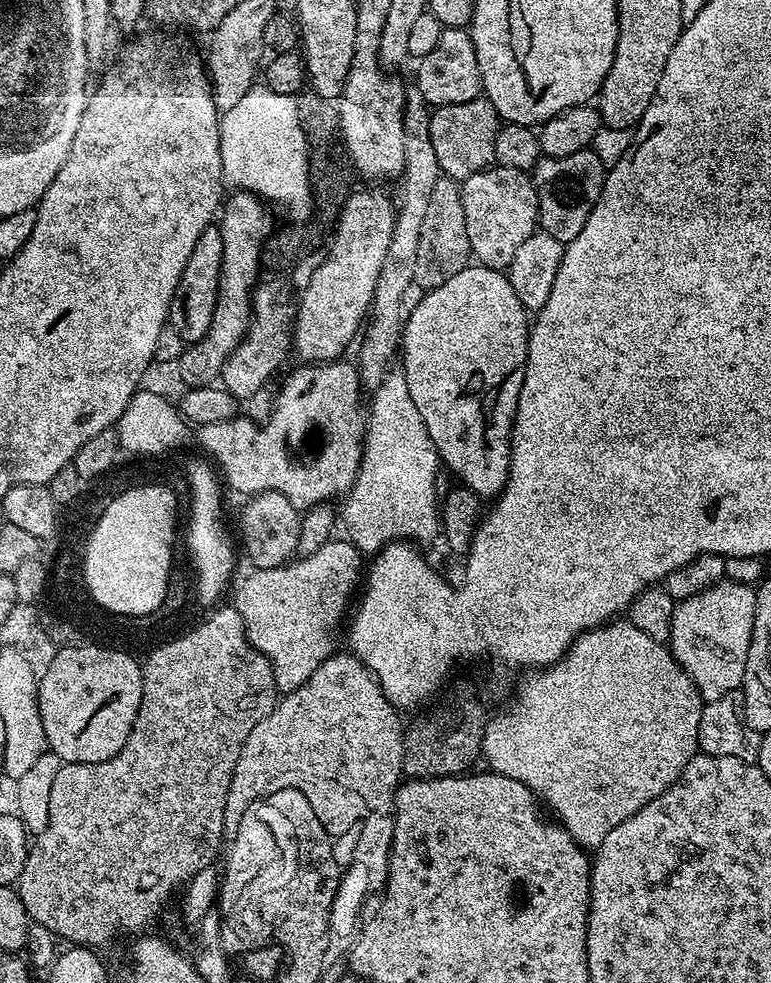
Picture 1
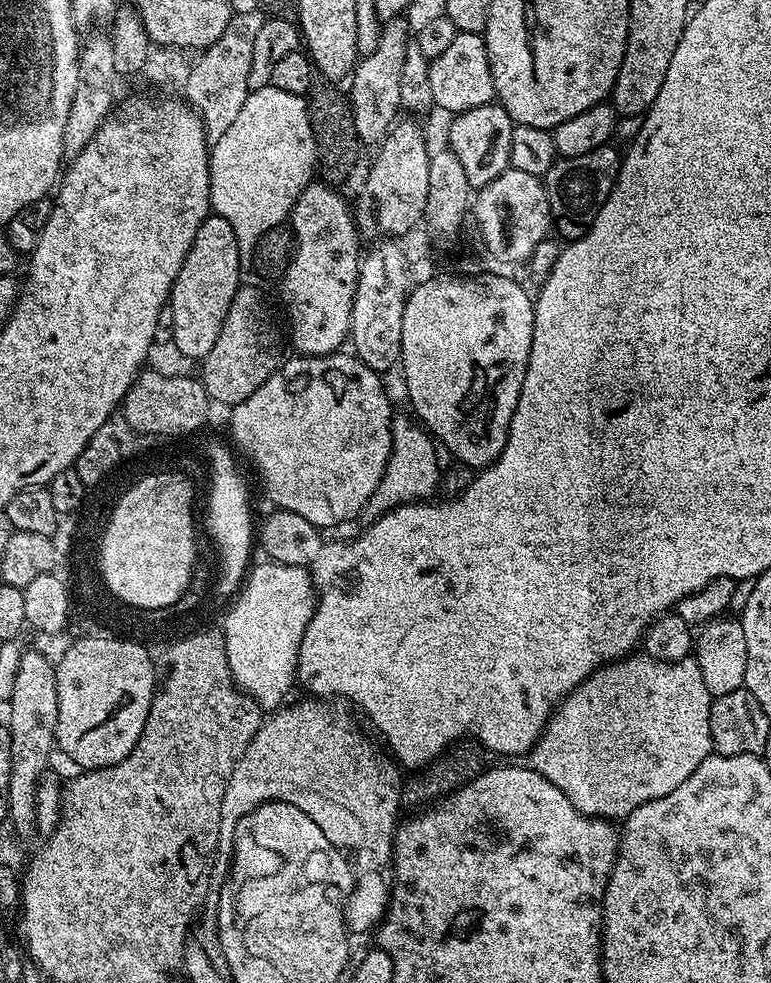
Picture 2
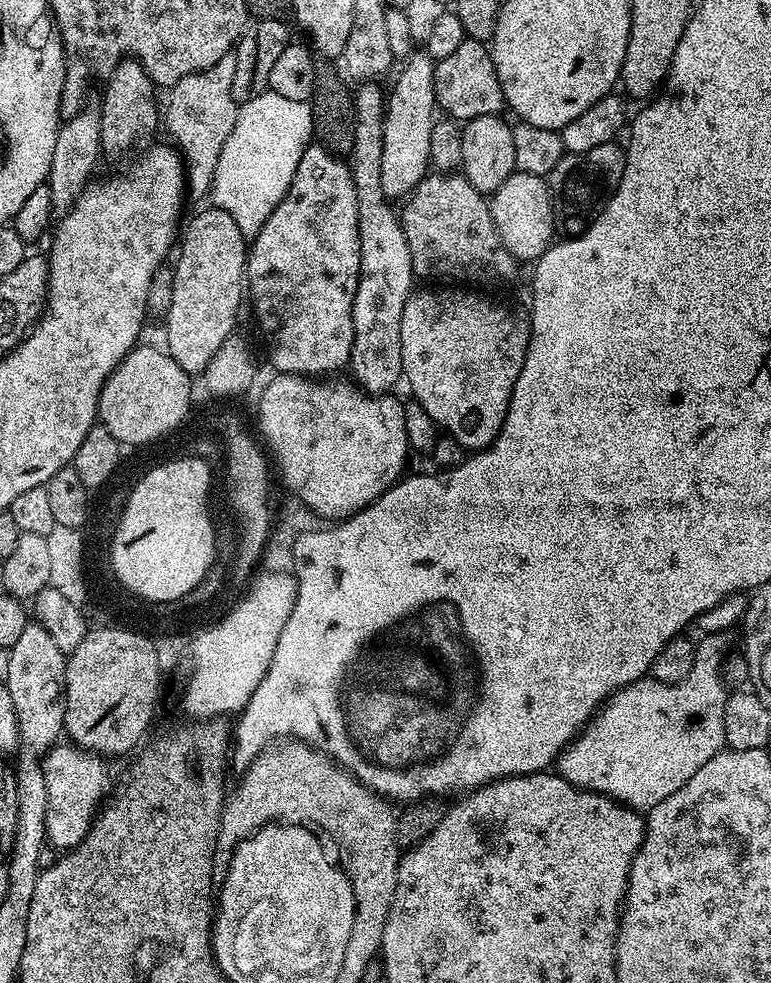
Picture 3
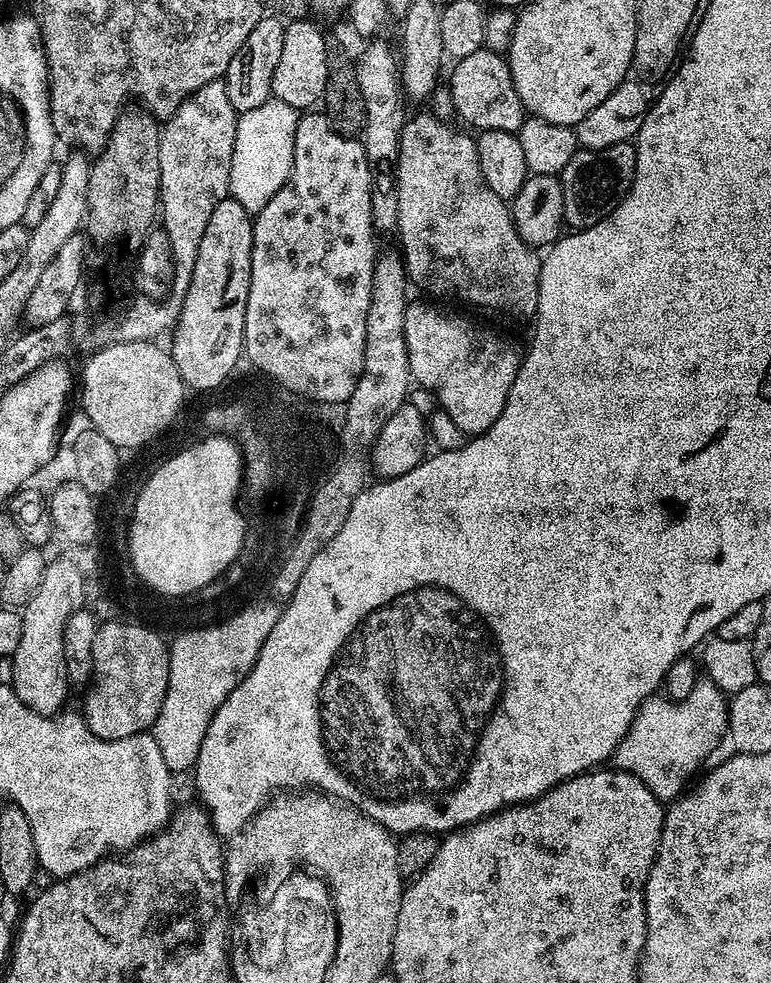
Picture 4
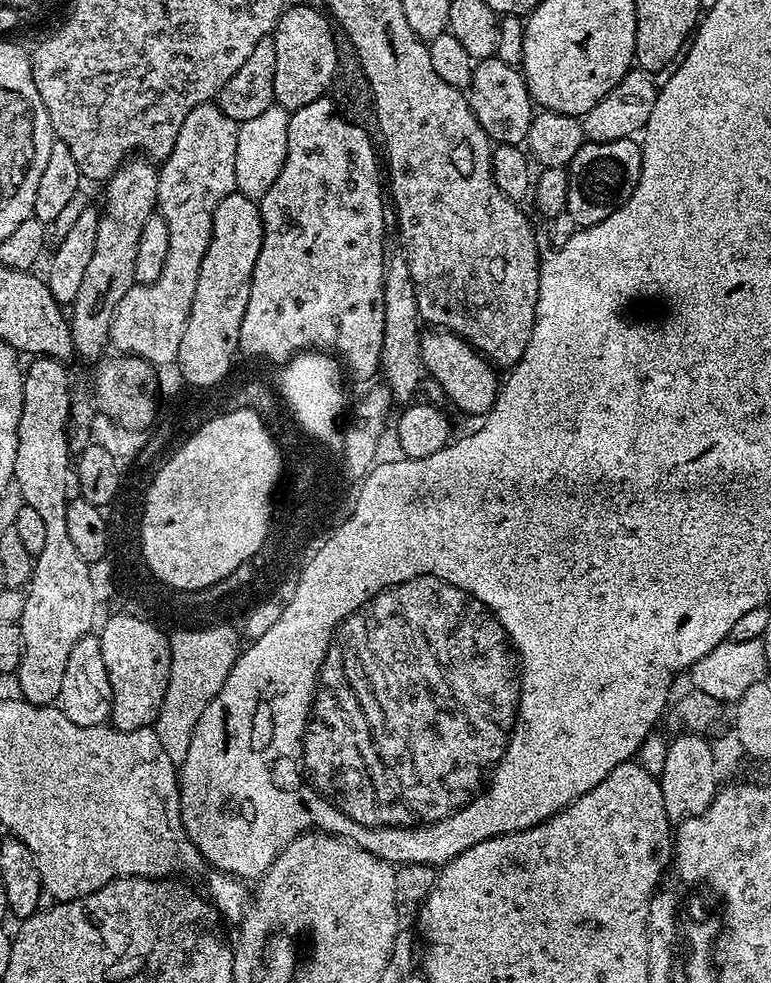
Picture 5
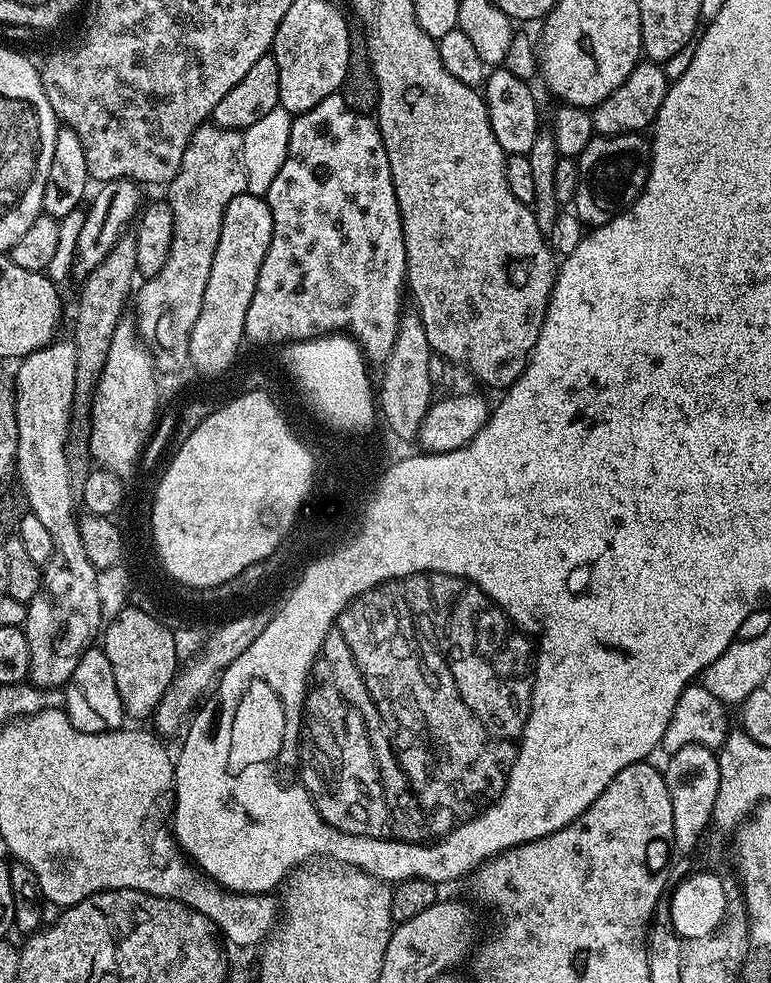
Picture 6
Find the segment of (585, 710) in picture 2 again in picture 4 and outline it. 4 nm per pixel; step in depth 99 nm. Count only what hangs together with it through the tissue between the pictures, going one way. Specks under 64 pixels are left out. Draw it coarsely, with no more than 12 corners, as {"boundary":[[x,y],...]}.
{"boundary":[[707,678],[645,700],[615,767],[675,801],[725,739],[729,697]]}

